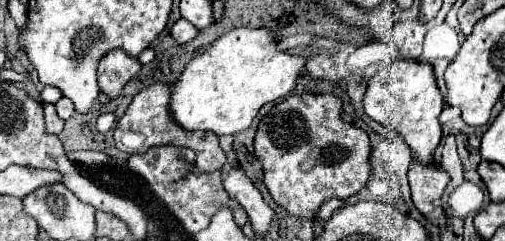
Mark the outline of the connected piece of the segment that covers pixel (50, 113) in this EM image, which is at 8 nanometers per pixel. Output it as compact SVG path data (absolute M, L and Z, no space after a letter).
M45 103L43 107L45 107L45 129L47 129L47 133L59 135L63 131L63 119L59 119L59 115L55 111L55 105Z

